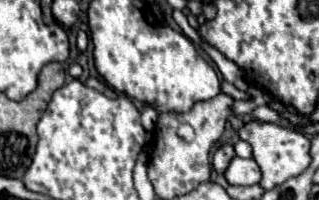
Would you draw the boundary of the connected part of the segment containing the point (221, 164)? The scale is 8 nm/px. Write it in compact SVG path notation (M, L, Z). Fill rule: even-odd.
M230 144L220 146L220 148L216 150L216 154L212 156L212 166L214 166L214 170L216 170L218 174L224 174L224 170L228 168L228 164L230 164L232 158L234 158L234 148L232 148Z

